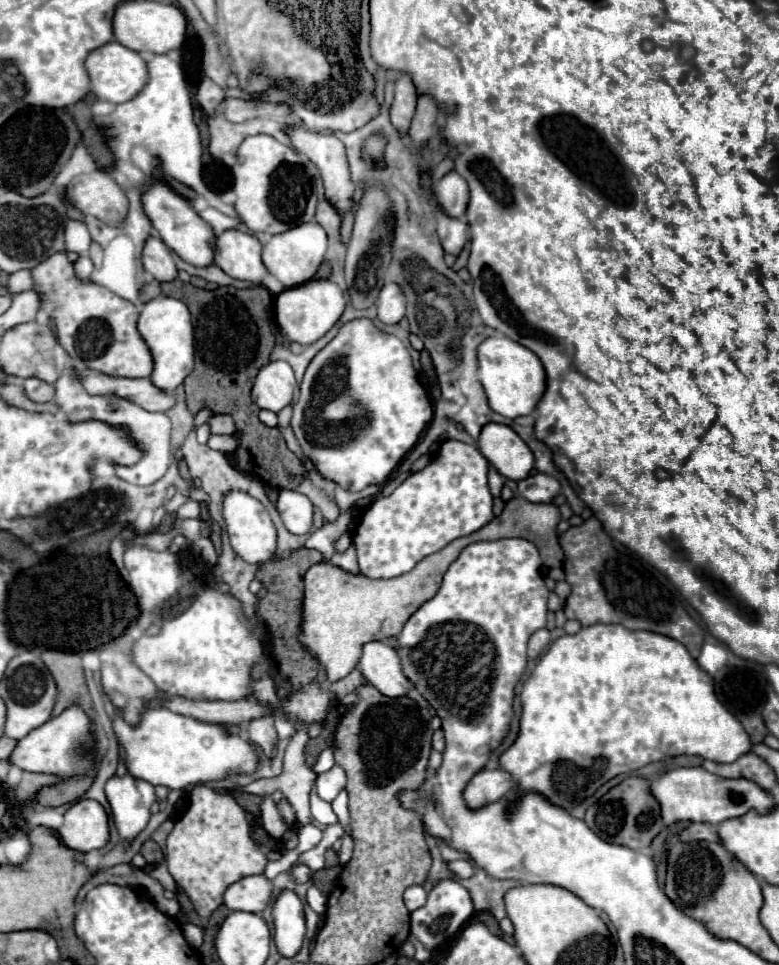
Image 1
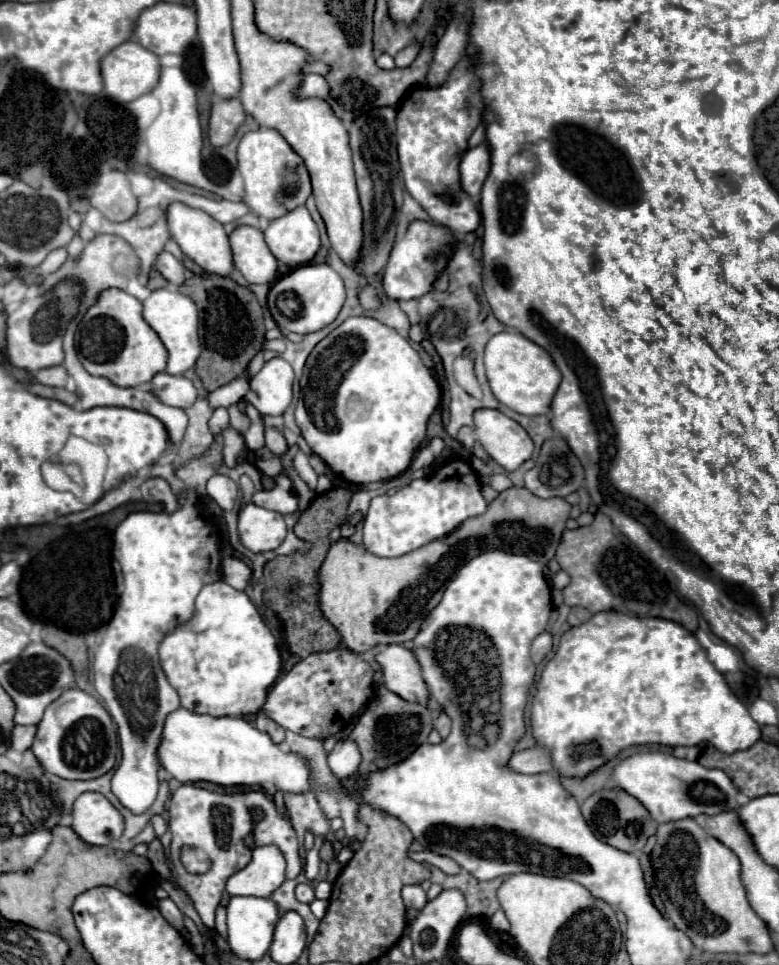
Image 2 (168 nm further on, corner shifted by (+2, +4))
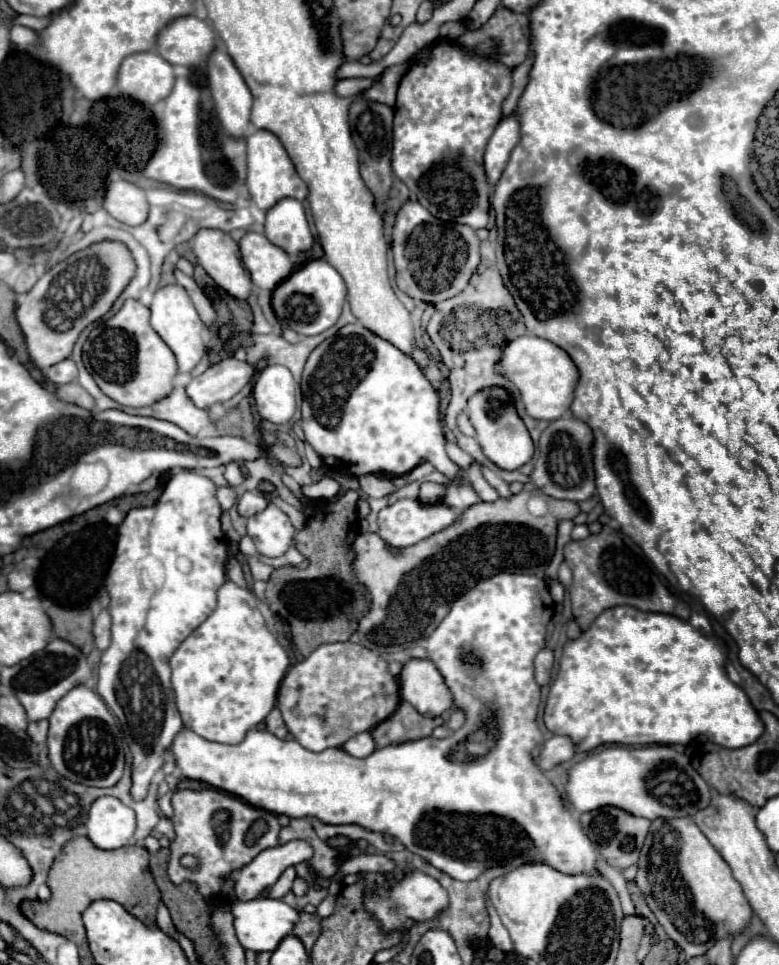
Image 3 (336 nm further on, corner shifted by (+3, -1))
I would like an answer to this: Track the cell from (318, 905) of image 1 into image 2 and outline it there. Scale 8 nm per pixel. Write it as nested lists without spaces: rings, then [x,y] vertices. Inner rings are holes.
[[[301,883],[301,885],[297,885],[297,899],[299,899],[301,903],[311,903],[311,901],[315,899],[315,891],[313,891],[313,887],[311,887],[309,883]]]

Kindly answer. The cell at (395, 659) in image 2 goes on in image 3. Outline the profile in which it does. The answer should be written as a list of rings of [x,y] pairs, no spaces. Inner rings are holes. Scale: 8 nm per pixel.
[[[410,660],[404,664],[400,696],[426,718],[436,718],[454,706],[450,688],[430,660]]]

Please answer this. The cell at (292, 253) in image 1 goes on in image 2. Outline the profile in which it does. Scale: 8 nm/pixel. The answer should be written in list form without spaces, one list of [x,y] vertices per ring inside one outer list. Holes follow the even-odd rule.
[[[299,207],[269,223],[265,243],[279,263],[287,267],[307,265],[321,247],[319,227],[307,207]]]

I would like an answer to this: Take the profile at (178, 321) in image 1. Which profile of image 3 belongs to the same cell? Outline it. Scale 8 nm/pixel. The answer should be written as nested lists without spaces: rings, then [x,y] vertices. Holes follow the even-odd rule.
[[[168,284],[164,288],[158,288],[154,294],[154,302],[150,306],[152,310],[152,328],[160,334],[160,338],[170,346],[170,350],[176,354],[178,360],[178,372],[192,372],[192,368],[202,360],[206,348],[204,348],[204,324],[190,302],[190,296],[182,286]]]

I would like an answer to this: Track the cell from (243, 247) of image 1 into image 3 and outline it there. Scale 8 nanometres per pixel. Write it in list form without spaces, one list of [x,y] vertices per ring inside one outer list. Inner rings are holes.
[[[248,232],[238,246],[242,252],[242,262],[248,268],[256,288],[274,290],[274,286],[286,280],[296,268],[294,256],[274,246],[264,234]]]

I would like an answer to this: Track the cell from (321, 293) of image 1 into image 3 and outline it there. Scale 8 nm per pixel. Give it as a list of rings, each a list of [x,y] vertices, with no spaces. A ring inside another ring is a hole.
[[[318,258],[296,270],[286,282],[278,284],[272,294],[272,308],[282,324],[282,328],[292,328],[298,334],[314,336],[332,328],[342,312],[346,300],[344,278],[334,270],[332,264]]]

